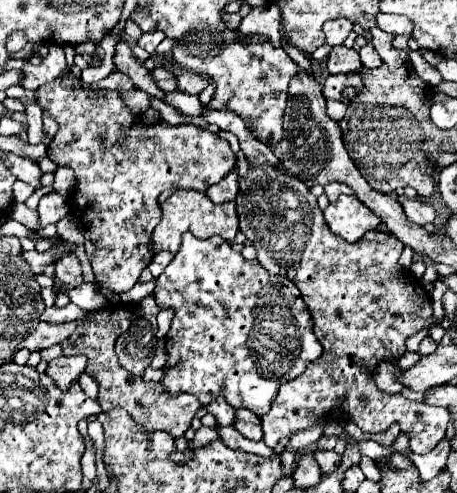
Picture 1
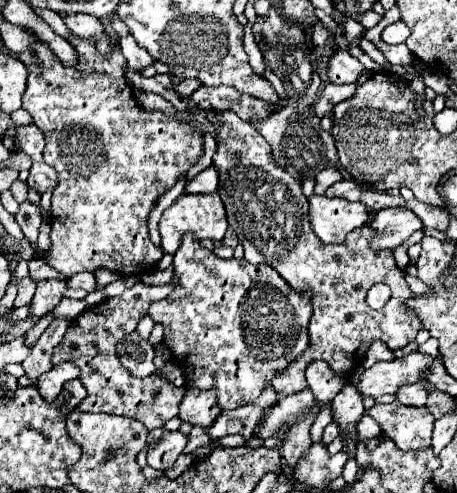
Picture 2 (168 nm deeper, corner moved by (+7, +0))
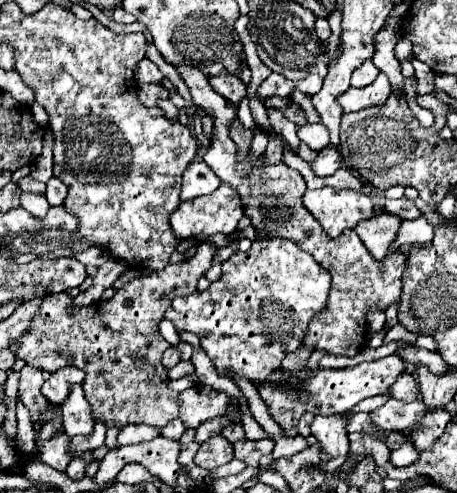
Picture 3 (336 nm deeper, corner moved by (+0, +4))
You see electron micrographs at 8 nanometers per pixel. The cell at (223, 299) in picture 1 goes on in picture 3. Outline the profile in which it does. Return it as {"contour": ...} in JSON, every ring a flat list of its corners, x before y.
{"contour":[[273,239,273,241,253,241,247,253,237,251,229,261,223,261,221,279,213,281,209,289,195,291,187,297,175,297,165,319,173,321,179,333,191,331,199,335,201,347,211,357,219,375,225,377,245,377,255,387,267,381,281,365,287,353,299,349,311,319,323,311,327,303,331,277,329,273,315,263,315,259,299,249,293,241]]}

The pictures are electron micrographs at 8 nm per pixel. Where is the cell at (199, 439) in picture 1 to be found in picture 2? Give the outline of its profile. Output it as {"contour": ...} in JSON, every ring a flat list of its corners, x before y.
{"contour":[[180,431,164,433,160,437,160,441,156,443,156,447,146,453,148,455,148,465,158,469,158,471,170,469,172,463,178,459,178,455,184,451,186,443,188,443,188,437]]}

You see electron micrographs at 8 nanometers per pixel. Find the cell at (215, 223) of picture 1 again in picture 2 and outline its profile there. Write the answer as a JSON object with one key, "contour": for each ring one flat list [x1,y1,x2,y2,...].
{"contour":[[218,193,212,195,180,195,174,205,170,205,160,217,160,237,162,237,162,251,174,255,180,247,180,237,184,233,192,233,196,239,224,239,228,229,228,219,224,213,224,203,220,201]]}

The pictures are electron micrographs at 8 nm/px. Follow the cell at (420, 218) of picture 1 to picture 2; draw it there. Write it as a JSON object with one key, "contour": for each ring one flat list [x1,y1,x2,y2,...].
{"contour":[[382,209,370,221,370,227,376,231,370,245,372,249,396,249,402,245,414,231,422,229,420,219,408,209]]}

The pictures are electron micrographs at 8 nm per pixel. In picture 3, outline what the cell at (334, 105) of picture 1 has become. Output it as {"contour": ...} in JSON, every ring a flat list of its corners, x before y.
{"contour":[[307,123,303,127,297,127,297,135,315,151,321,151,329,145,329,129,323,123]]}

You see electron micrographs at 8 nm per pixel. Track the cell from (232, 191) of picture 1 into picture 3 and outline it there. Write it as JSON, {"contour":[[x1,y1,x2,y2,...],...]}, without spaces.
{"contour":[[205,161,191,163,185,169,185,173,183,173,181,201,193,199,193,197,201,197,201,195,209,195,219,185,221,185,219,177,215,177,215,173,211,173,211,169,207,169,207,163]]}

